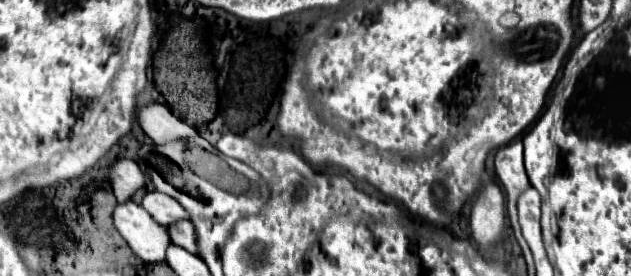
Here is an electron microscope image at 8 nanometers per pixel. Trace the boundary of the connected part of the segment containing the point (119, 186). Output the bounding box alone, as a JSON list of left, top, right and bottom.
[106,159,144,201]

